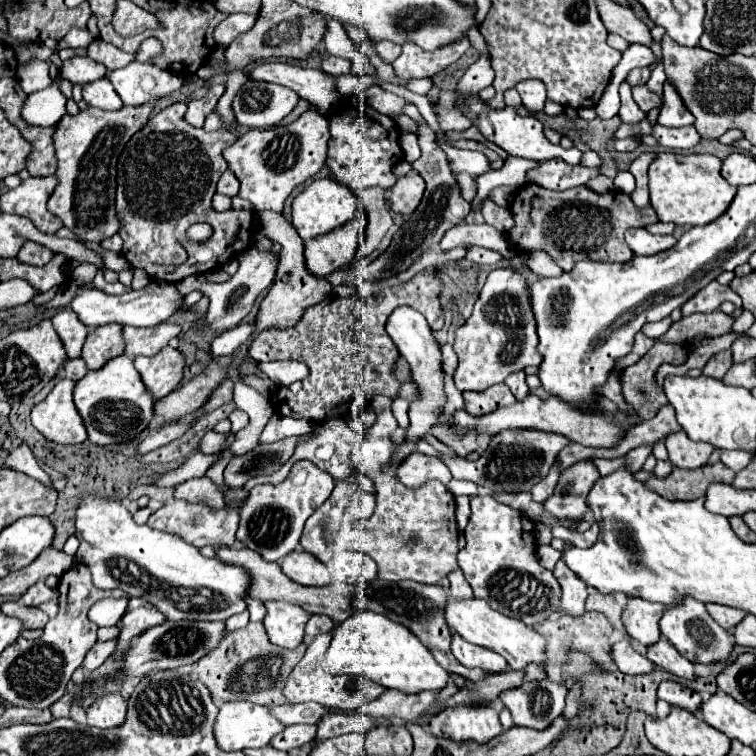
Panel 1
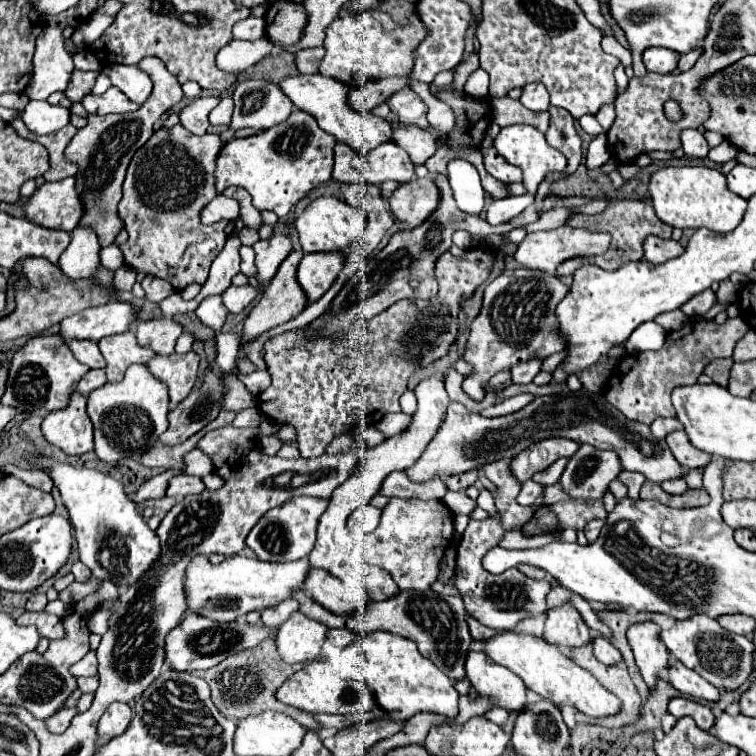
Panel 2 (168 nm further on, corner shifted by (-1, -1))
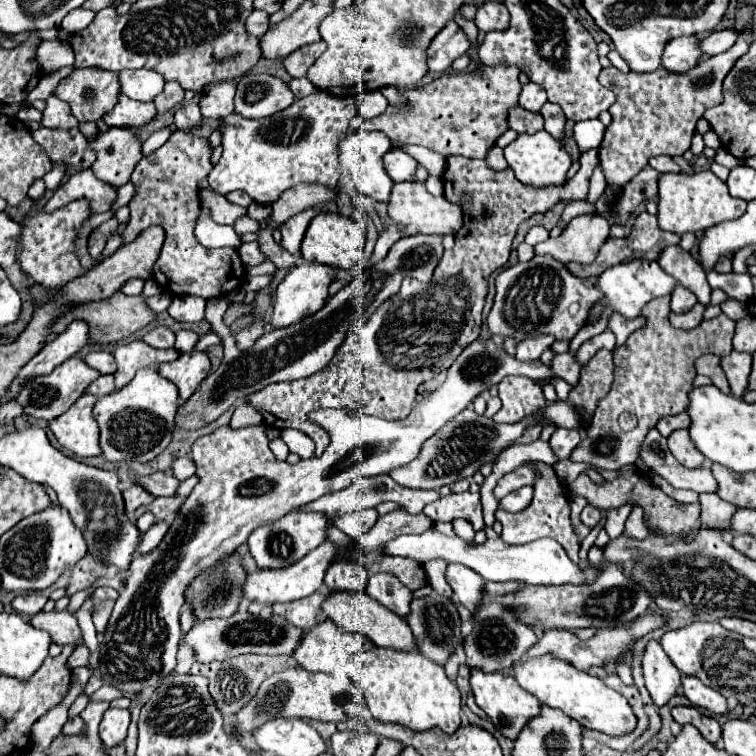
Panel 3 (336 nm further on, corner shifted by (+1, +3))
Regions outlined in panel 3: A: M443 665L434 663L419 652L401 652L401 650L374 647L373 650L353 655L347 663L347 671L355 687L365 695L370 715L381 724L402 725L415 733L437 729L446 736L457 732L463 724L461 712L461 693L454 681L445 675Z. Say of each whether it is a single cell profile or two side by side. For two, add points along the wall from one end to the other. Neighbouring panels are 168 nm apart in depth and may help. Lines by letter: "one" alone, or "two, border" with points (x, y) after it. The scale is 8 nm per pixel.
A: one

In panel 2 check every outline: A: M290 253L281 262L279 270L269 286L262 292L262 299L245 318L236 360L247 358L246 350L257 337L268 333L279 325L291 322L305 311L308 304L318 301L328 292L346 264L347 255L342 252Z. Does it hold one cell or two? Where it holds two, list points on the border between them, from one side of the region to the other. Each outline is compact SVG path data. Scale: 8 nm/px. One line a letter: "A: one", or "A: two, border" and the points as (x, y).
A: two, border (303, 255), (297, 265), (296, 280), (306, 295), (308, 303)

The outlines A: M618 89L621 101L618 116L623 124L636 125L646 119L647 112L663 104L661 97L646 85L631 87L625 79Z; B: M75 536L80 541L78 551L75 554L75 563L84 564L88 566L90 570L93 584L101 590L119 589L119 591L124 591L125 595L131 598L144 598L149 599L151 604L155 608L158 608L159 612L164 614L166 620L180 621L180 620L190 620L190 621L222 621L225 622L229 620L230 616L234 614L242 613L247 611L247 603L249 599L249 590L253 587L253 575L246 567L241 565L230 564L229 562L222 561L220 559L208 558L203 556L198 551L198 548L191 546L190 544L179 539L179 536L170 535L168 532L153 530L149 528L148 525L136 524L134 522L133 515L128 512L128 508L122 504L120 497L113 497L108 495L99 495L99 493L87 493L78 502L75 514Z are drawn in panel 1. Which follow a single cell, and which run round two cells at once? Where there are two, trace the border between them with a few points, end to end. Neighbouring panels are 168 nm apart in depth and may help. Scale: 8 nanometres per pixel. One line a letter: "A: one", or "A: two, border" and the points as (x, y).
A: two, border (632, 87), (631, 97), (645, 113)
B: one

